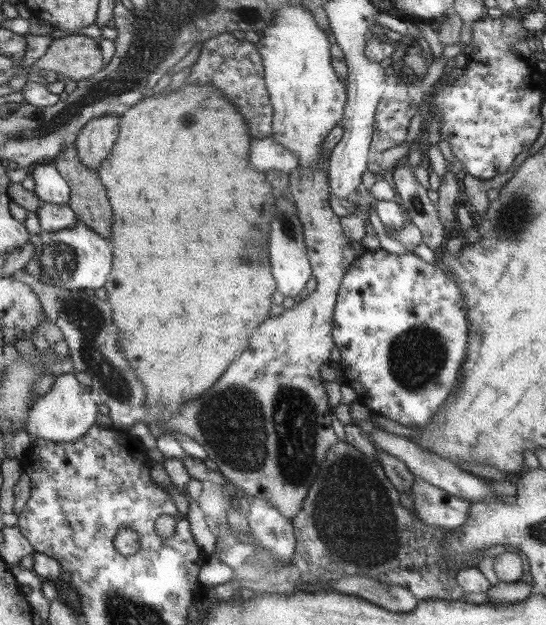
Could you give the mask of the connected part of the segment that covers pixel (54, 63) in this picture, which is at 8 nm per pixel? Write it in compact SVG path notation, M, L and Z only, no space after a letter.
M79 34L56 38L45 56L32 67L42 73L51 70L63 73L70 84L88 80L102 69L102 53L96 40Z

